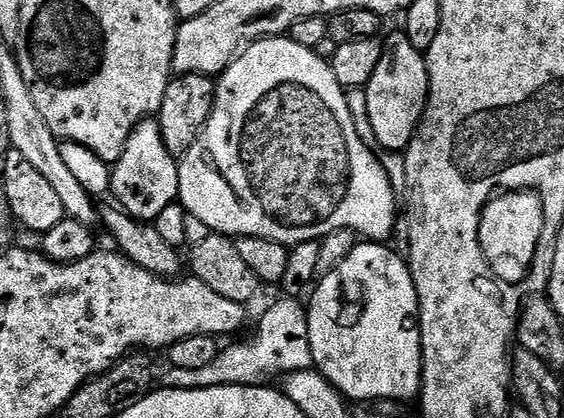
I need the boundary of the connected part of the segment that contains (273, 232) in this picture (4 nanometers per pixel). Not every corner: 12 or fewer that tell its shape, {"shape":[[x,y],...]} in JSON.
{"shape":[[248,44],[179,160],[209,232],[391,240],[331,62]]}

